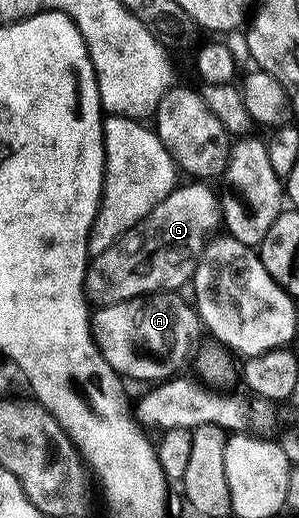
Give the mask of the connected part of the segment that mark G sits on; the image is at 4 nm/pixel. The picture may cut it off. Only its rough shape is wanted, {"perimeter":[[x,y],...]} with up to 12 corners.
{"perimeter":[[175,187],[85,270],[93,306],[190,283],[219,196]]}

